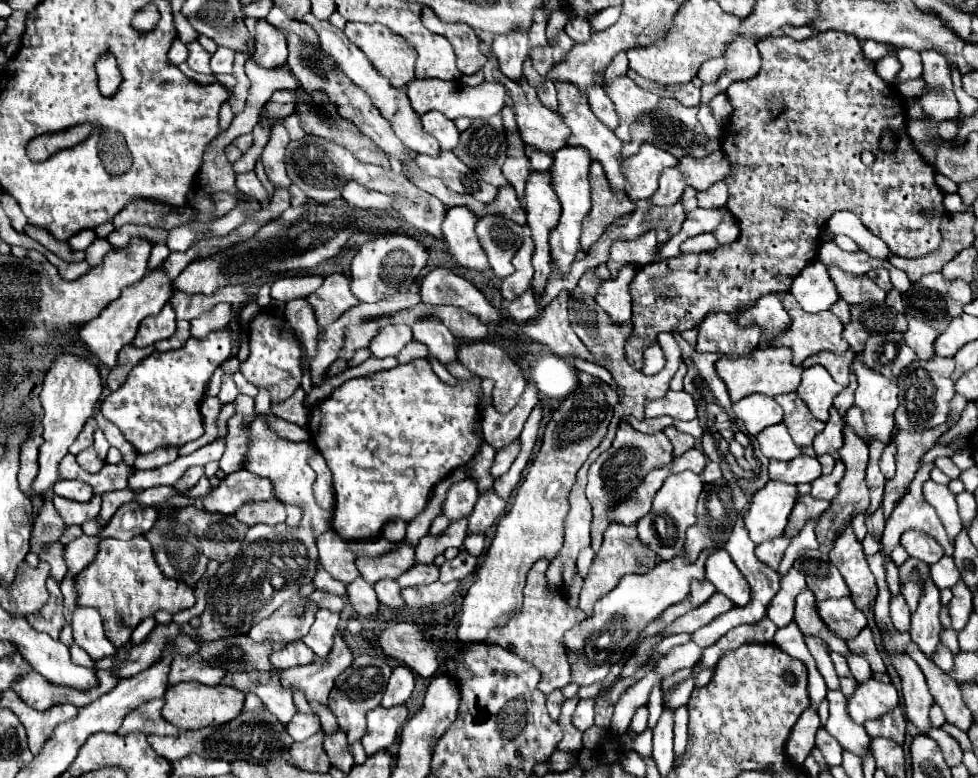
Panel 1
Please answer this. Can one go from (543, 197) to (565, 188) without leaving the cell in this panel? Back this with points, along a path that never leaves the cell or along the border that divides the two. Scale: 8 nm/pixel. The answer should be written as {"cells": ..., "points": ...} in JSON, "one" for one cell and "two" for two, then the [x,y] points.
{"cells":"two","points":[[549,170],[552,176],[553,192],[556,192],[557,200],[560,200],[561,203],[559,222],[557,222],[557,227],[549,234],[550,252]]}

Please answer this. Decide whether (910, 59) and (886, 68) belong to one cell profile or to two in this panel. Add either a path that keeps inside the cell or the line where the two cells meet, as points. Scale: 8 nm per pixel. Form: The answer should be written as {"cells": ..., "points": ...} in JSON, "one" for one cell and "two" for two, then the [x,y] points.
{"cells":"two","points":[[894,85],[898,73],[902,70],[902,64],[900,63],[900,60],[897,58],[896,55]]}

